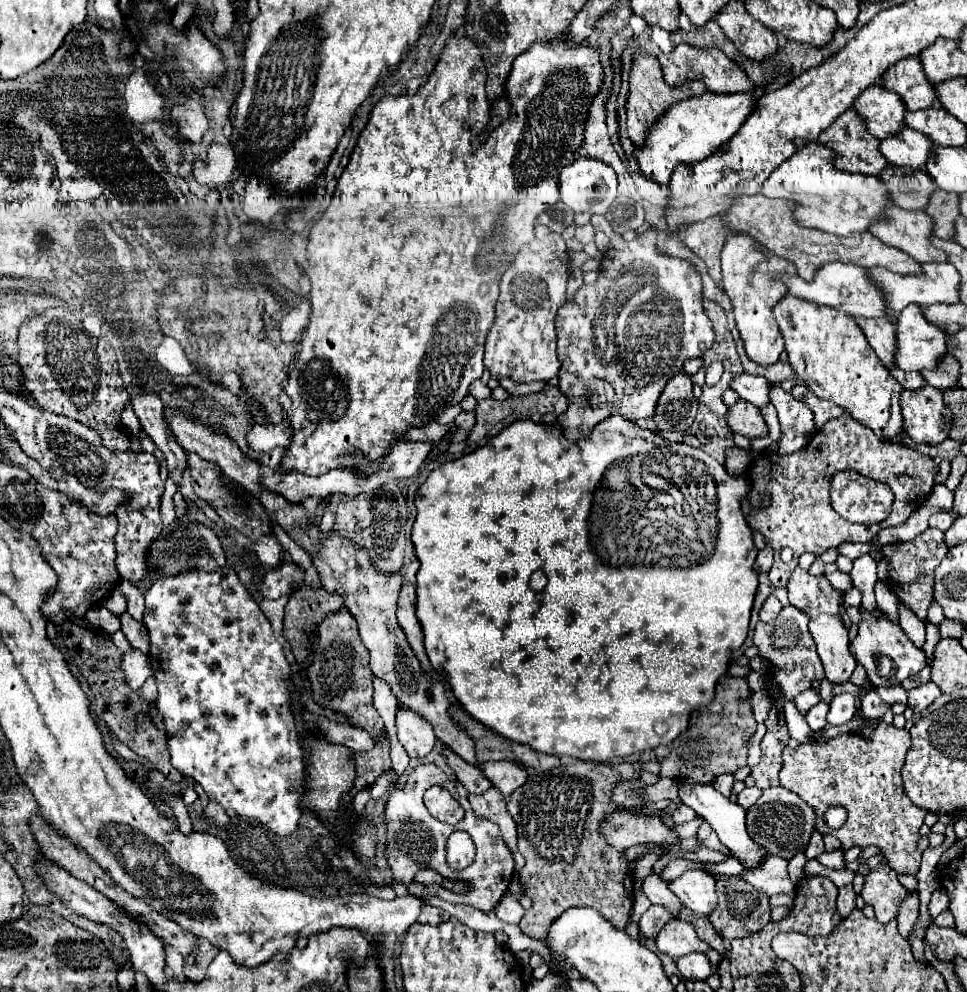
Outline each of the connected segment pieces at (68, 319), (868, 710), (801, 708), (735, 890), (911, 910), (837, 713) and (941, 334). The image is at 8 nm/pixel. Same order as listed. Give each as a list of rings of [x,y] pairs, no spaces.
[[[48,308],[20,326],[18,364],[24,372],[24,386],[40,408],[96,430],[108,450],[130,448],[130,432],[120,424],[120,412],[128,404],[128,390],[118,374],[116,354],[108,340],[88,336],[70,310]]]
[[[868,692],[860,700],[860,710],[866,718],[880,720],[890,710],[890,704],[884,704],[884,700],[880,700],[880,696],[876,696],[876,692]]]
[[[814,690],[800,692],[800,694],[794,698],[794,704],[796,704],[796,708],[798,708],[798,712],[800,712],[802,716],[806,716],[808,708],[812,708],[812,706],[818,704],[818,702],[820,702],[820,696],[818,696],[818,692],[814,692]]]
[[[720,876],[716,882],[716,888],[718,888],[720,902],[718,902],[718,908],[710,916],[710,922],[726,942],[730,942],[734,938],[750,936],[750,934],[762,930],[770,922],[768,896],[754,890],[750,884],[746,884],[738,876]]]
[[[916,896],[904,900],[902,906],[900,906],[900,912],[898,912],[898,918],[896,918],[898,920],[898,932],[906,940],[910,940],[910,936],[914,932],[914,926],[916,926],[916,922],[920,918],[920,910],[918,908],[920,908],[920,902],[918,902]]]
[[[838,694],[830,702],[828,724],[846,724],[856,714],[856,700],[852,694]]]
[[[918,304],[906,306],[896,322],[896,368],[912,370],[932,370],[940,366],[940,360],[948,354],[948,334],[936,324],[928,324],[922,308]]]

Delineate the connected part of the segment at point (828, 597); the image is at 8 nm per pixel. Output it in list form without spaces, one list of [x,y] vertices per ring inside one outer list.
[[[802,568],[792,572],[786,588],[790,604],[810,618],[816,618],[818,614],[838,614],[844,596],[824,576],[812,576]]]

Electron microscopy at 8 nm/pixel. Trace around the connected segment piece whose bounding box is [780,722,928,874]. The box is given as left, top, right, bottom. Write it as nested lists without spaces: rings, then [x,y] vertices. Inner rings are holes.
[[[880,722],[874,728],[872,738],[846,732],[824,744],[812,740],[810,744],[800,744],[796,750],[784,752],[780,784],[814,806],[818,812],[816,830],[820,834],[834,834],[844,850],[852,846],[876,846],[884,852],[888,866],[892,866],[894,872],[918,874],[922,854],[916,850],[916,842],[920,838],[918,830],[928,812],[912,804],[904,792],[902,766],[908,748],[910,732],[886,722]],[[830,806],[844,806],[848,810],[844,826],[834,832],[824,822],[824,812]]]

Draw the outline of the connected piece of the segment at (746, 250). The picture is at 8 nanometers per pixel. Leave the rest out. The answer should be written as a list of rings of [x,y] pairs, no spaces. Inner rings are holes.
[[[730,232],[722,246],[722,286],[726,294],[732,298],[736,326],[744,340],[746,354],[750,360],[758,364],[774,364],[784,352],[784,340],[780,330],[776,328],[776,320],[772,316],[772,306],[788,292],[780,276],[794,276],[796,266],[790,260],[780,256],[772,256],[762,244],[756,244],[750,236],[740,232]]]

